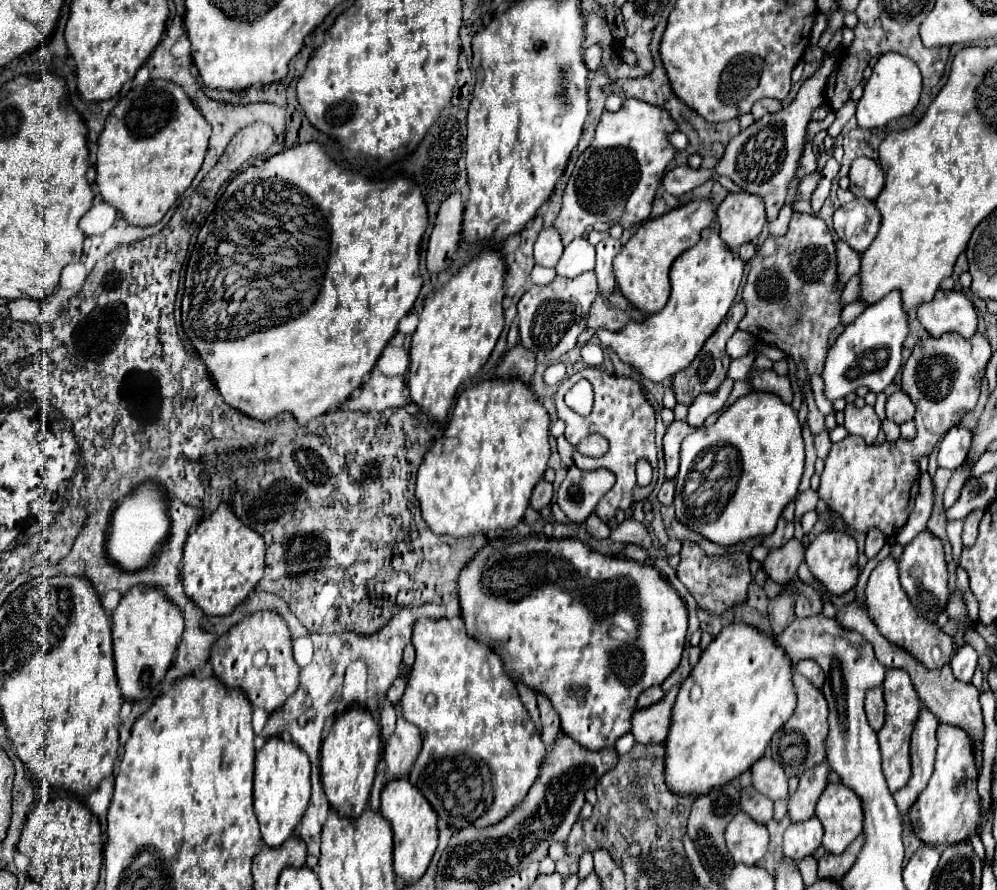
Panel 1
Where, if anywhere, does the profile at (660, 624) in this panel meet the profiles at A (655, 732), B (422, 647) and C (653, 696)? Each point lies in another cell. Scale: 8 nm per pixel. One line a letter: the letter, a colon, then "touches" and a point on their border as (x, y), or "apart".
A: touches (631, 719)
B: touches (489, 646)
C: touches (643, 691)

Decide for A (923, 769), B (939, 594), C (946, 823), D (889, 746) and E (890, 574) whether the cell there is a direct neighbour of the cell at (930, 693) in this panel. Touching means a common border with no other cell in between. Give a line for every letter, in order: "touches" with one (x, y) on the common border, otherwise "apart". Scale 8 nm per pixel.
A: touches (932, 712)
B: apart
C: touches (960, 729)
D: touches (910, 681)
E: touches (900, 646)

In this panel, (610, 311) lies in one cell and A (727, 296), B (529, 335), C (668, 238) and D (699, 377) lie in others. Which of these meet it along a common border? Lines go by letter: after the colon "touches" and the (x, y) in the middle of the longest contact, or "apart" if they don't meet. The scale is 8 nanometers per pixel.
A: touches (623, 325)
B: touches (588, 310)
C: touches (631, 302)
D: apart

